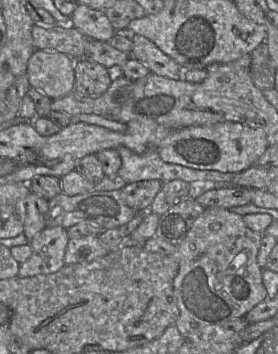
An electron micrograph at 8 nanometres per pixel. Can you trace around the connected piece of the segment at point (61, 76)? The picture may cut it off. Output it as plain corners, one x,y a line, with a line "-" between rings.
35,50
28,60
27,77
32,87
50,99
74,90
75,60
56,50

